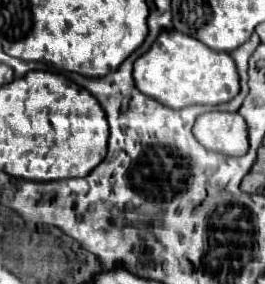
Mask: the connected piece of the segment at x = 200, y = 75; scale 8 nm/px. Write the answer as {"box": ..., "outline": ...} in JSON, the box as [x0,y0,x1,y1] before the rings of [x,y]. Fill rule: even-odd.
{"box":[134,29,238,109],"outline":[[[174,29],[158,35],[150,51],[134,61],[136,87],[170,109],[184,109],[190,105],[220,105],[232,101],[238,91],[236,63],[228,53],[216,53],[198,39]]]}

